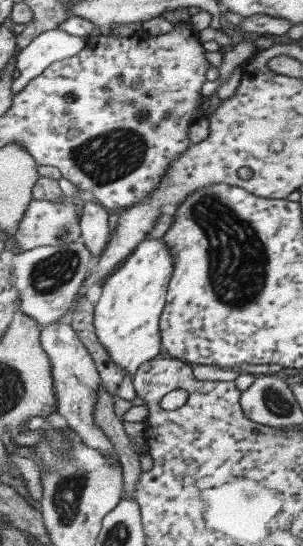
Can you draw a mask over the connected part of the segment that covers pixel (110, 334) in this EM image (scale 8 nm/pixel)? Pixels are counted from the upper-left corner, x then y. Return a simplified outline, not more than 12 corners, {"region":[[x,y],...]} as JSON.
{"region":[[144,239],[106,277],[96,339],[126,371],[160,356],[158,322],[174,261]]}

